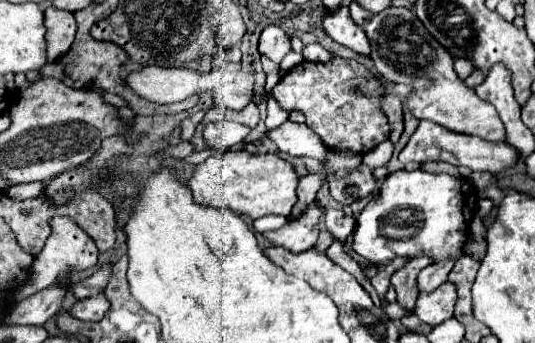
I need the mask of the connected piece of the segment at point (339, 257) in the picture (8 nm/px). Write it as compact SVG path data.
M335 241L335 243L327 249L327 257L329 257L333 263L337 263L339 267L343 267L345 271L349 271L349 273L361 283L361 287L365 287L365 291L371 295L373 303L379 305L379 297L377 297L377 293L375 293L375 289L373 289L369 277L363 273L363 269L359 267L359 263L357 263L351 255L347 255L347 253L343 251L343 245L341 245L339 241Z

